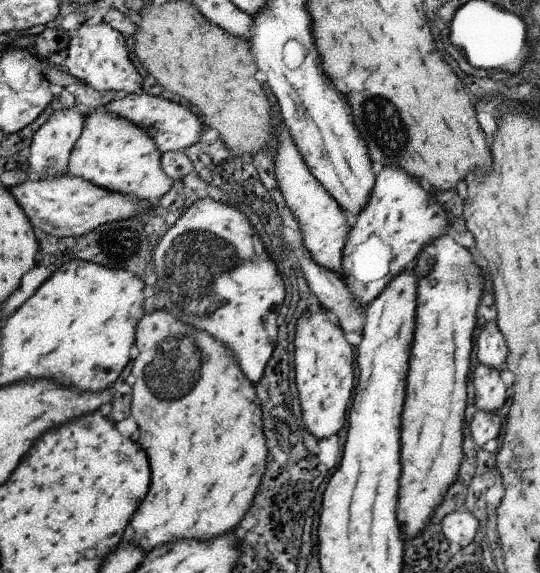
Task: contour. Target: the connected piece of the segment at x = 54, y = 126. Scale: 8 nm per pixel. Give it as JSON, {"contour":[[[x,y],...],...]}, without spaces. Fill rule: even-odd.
{"contour":[[[75,108],[57,110],[53,112],[33,134],[29,152],[23,156],[29,164],[29,174],[33,180],[47,180],[47,178],[59,178],[67,174],[67,160],[73,154],[73,148],[77,146],[77,140],[81,140],[81,130],[85,128],[85,116],[79,114]]]}

